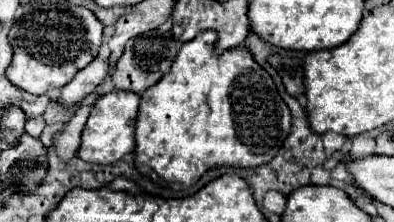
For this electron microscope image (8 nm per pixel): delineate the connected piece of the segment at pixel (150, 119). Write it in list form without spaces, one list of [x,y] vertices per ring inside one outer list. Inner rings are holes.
[[[203,31],[199,33],[193,41],[189,43],[183,43],[183,47],[179,49],[173,65],[171,65],[171,71],[165,73],[159,81],[159,85],[153,85],[151,89],[147,89],[147,93],[141,93],[141,105],[139,105],[139,113],[137,113],[137,123],[135,123],[135,167],[141,175],[147,175],[151,177],[155,183],[159,185],[165,185],[165,187],[173,187],[173,185],[181,185],[181,187],[191,187],[193,183],[197,183],[201,179],[201,175],[213,167],[257,167],[257,165],[265,165],[269,163],[277,151],[281,149],[285,137],[289,135],[289,129],[291,129],[291,113],[287,109],[287,105],[283,103],[283,99],[279,97],[275,85],[273,85],[273,79],[269,77],[269,73],[265,69],[261,69],[251,53],[243,47],[235,47],[235,49],[229,49],[225,53],[221,53],[221,57],[213,55],[215,47],[215,31]]]

